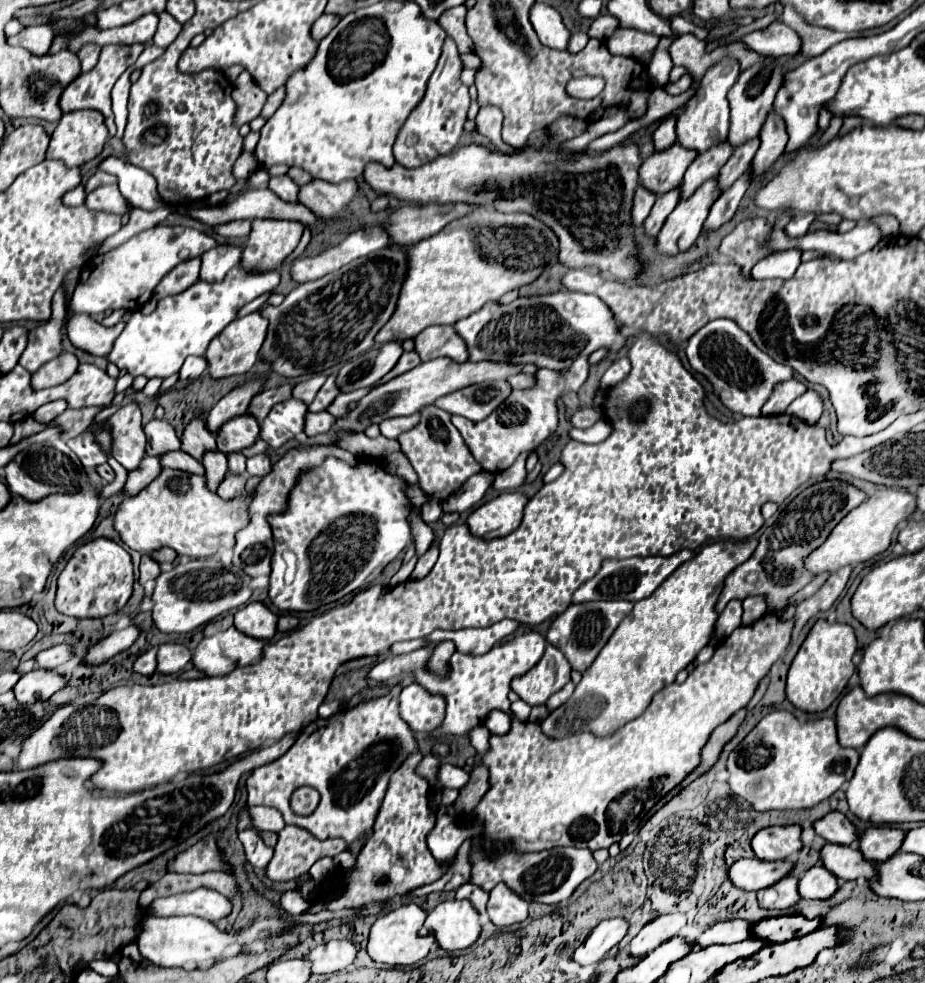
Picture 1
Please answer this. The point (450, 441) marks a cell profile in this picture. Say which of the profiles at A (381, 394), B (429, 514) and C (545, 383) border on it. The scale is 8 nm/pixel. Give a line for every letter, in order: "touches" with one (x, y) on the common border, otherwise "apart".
A: touches (426, 406)
B: touches (435, 498)
C: touches (465, 443)

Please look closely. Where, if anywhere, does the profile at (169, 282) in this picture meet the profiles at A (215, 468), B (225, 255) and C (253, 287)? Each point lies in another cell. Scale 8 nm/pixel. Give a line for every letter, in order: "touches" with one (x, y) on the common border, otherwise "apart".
A: apart
B: touches (200, 267)
C: touches (181, 292)

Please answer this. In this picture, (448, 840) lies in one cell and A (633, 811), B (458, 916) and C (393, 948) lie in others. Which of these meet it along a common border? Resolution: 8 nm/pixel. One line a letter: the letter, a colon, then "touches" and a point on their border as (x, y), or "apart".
A: touches (479, 824)
B: apart
C: apart

